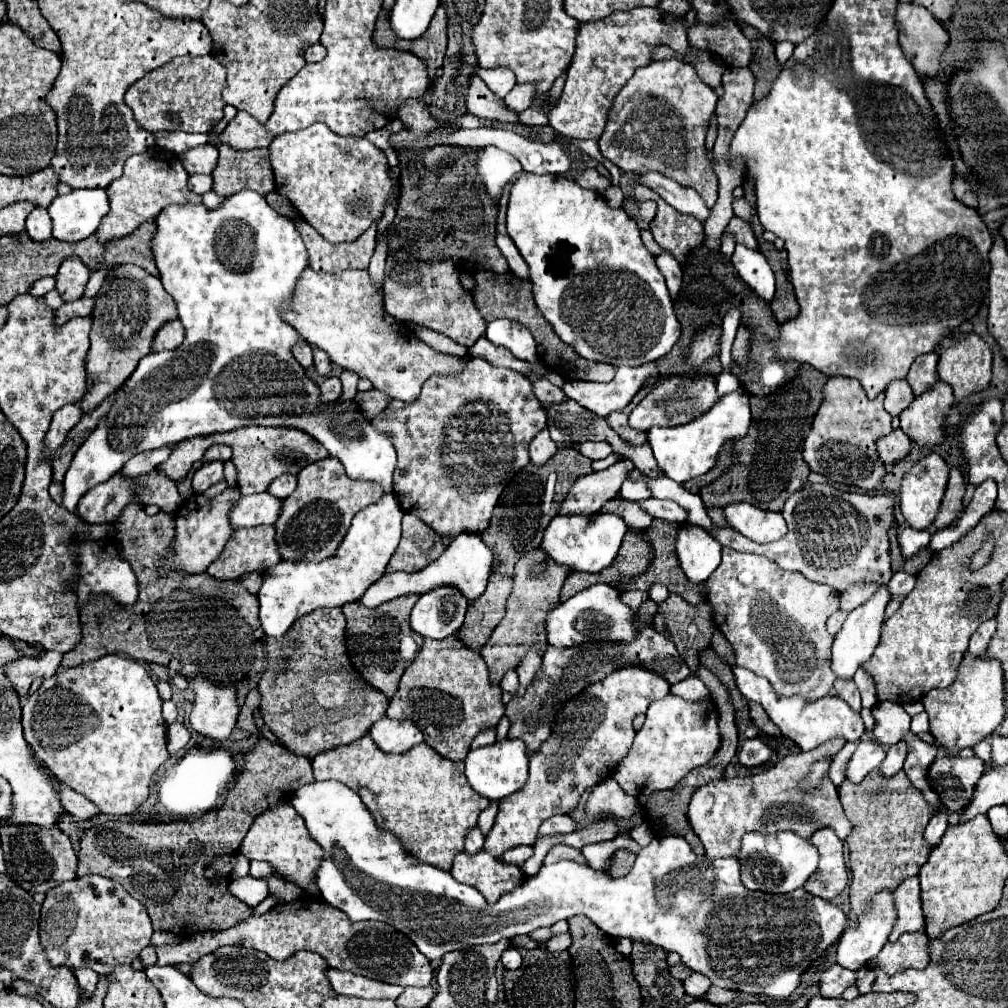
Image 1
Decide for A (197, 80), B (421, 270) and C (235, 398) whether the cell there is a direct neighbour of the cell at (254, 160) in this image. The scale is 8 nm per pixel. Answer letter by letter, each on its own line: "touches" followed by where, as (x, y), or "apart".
A: apart
B: apart
C: touches (246, 188)

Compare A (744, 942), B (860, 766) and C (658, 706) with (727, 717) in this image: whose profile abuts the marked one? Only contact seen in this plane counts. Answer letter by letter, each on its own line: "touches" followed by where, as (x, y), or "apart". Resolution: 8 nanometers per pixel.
A: touches (684, 839)
B: apart
C: touches (704, 764)

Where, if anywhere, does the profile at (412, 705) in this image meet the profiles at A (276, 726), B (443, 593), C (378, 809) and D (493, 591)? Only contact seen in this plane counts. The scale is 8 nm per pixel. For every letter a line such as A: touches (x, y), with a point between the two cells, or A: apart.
A: touches (387, 706)
B: touches (439, 639)
C: touches (442, 755)
D: touches (465, 645)

